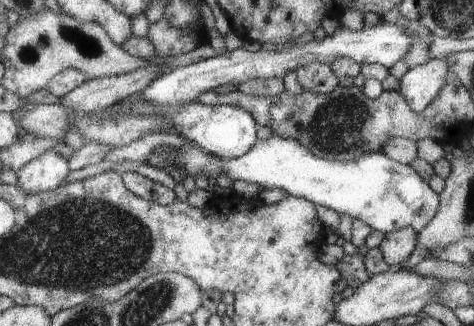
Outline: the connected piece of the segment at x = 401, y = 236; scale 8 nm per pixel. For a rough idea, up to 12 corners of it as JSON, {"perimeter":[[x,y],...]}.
{"perimeter":[[415,230],[385,234],[378,247],[394,269],[415,250]]}

